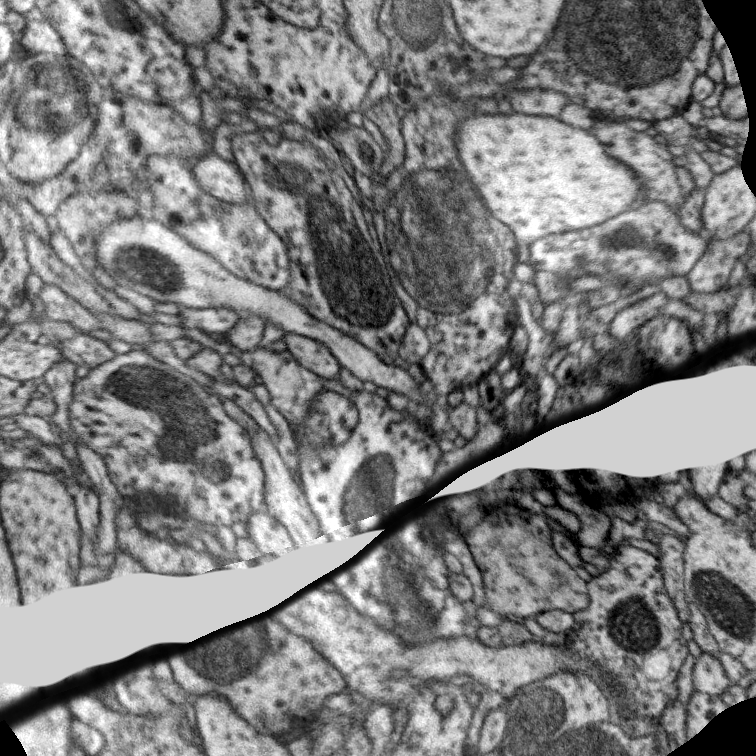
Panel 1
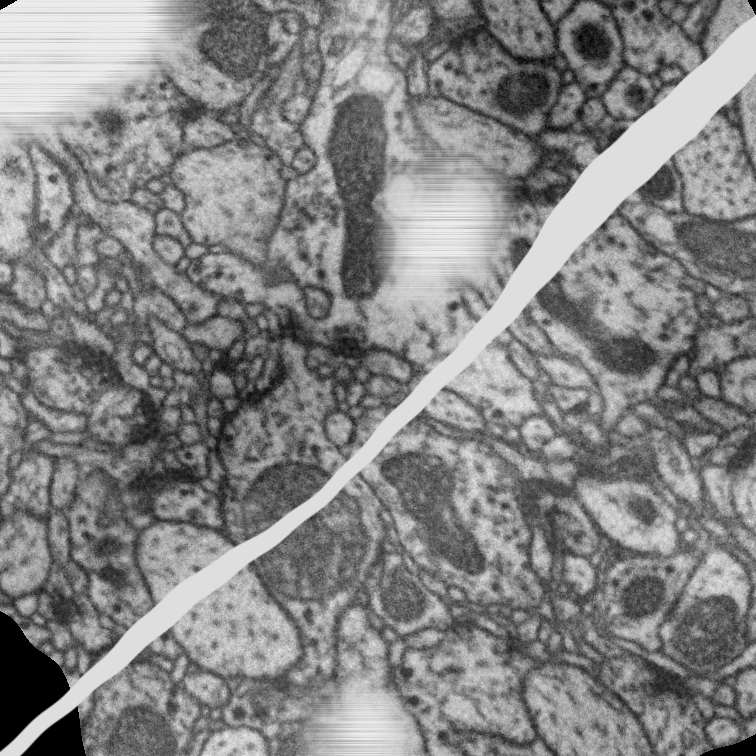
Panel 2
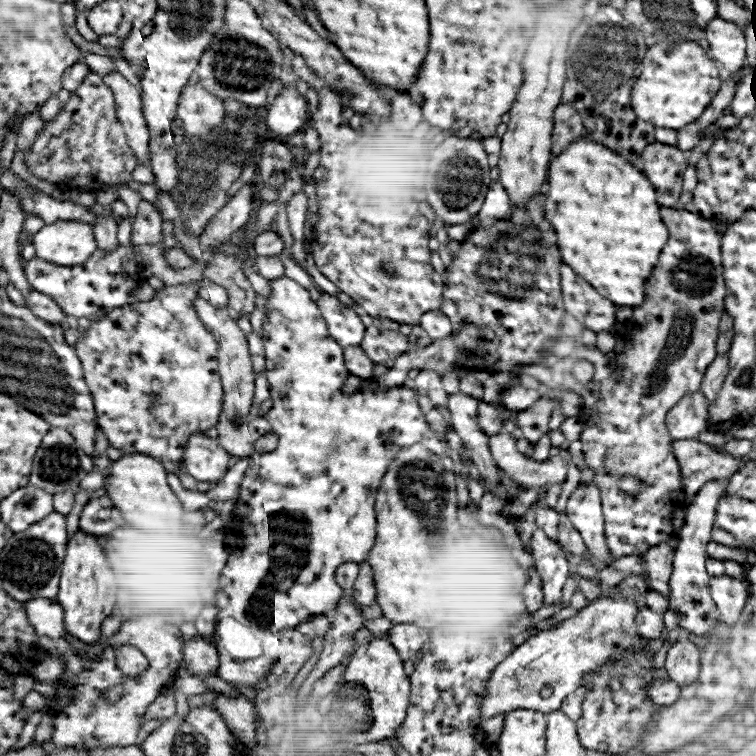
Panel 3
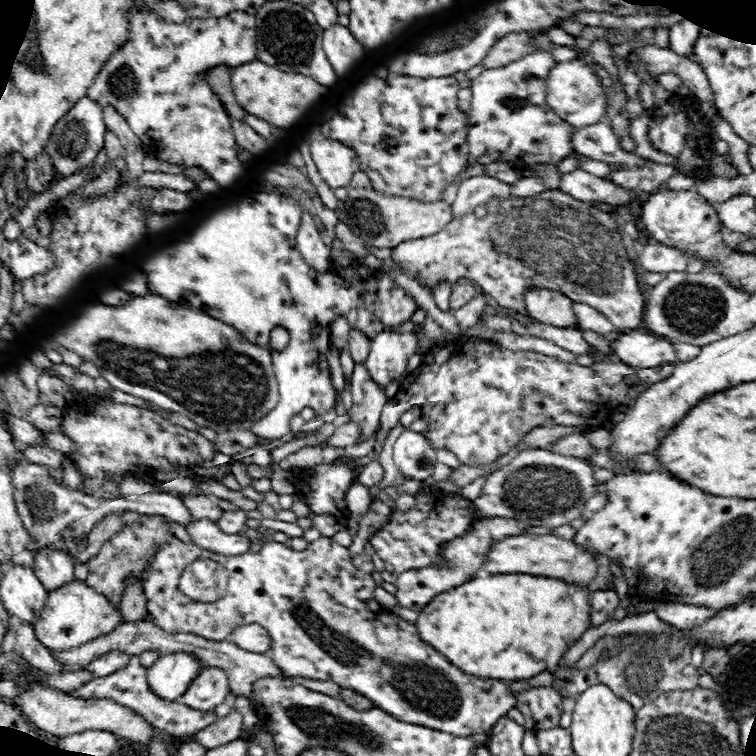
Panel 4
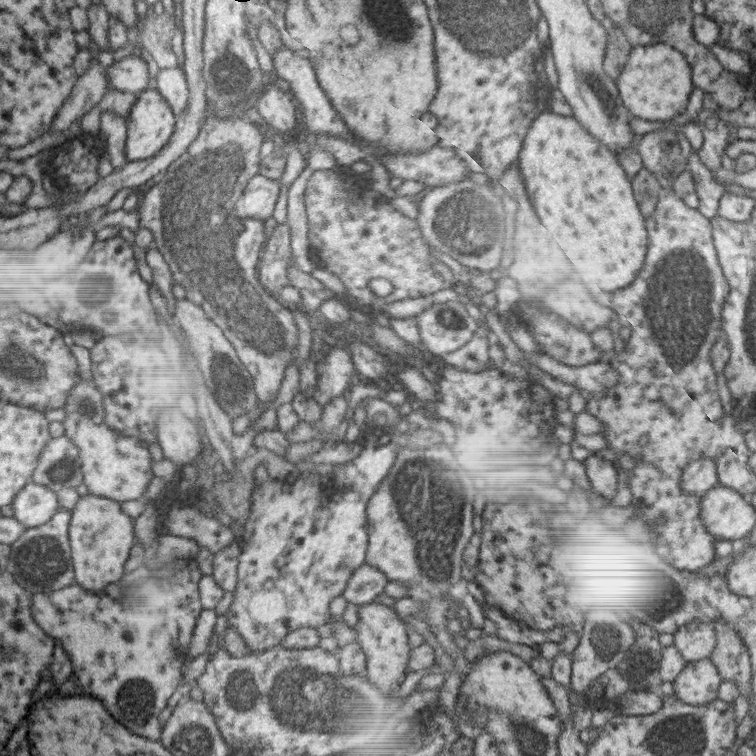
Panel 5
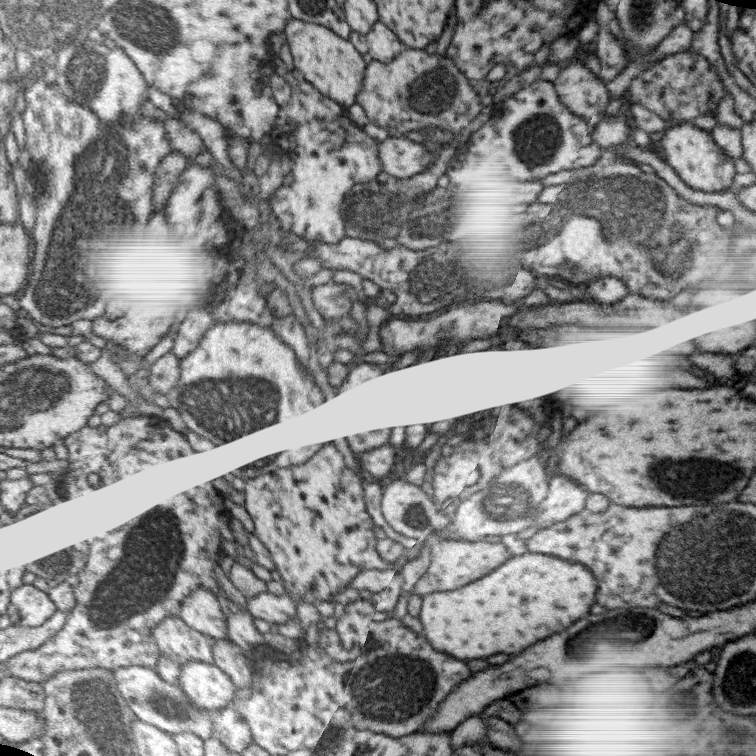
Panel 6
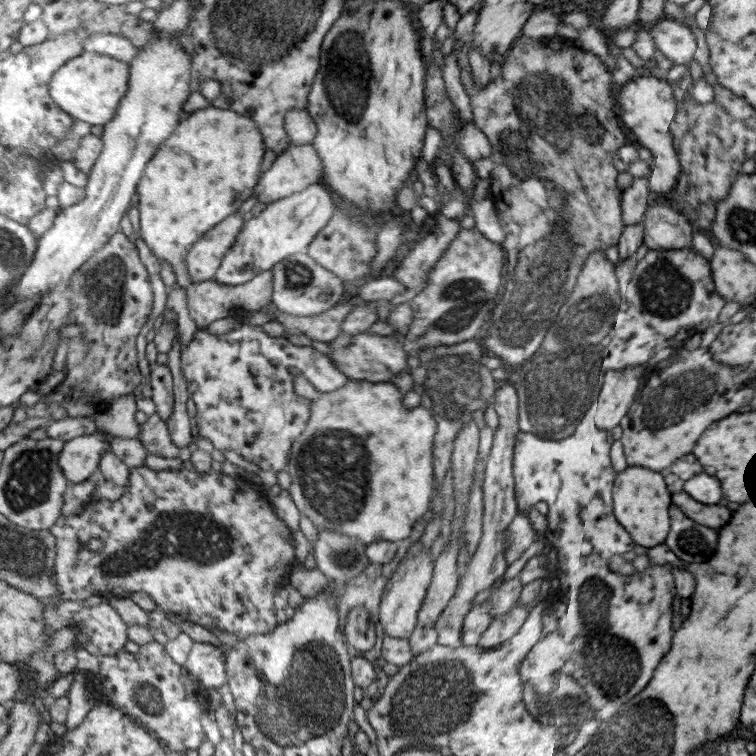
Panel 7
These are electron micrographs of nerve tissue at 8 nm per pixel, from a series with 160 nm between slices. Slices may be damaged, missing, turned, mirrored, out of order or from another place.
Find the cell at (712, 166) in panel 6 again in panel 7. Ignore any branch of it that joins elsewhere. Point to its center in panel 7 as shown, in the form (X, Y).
(646, 104)

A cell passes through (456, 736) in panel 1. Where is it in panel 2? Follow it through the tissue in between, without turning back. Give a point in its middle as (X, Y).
(358, 218)

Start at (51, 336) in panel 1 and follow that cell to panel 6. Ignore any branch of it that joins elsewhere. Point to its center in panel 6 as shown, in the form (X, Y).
(583, 94)

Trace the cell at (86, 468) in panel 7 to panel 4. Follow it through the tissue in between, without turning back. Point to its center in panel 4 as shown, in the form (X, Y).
(171, 674)

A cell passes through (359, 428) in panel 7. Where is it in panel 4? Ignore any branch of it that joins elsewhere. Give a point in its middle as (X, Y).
(182, 359)

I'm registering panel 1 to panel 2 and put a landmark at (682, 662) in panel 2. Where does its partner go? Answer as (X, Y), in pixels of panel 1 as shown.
(64, 67)

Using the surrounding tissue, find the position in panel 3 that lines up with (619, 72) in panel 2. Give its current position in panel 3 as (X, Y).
(23, 528)

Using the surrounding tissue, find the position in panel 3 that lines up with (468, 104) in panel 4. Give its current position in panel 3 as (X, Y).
(93, 322)

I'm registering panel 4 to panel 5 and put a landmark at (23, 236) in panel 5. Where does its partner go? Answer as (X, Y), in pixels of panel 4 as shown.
(608, 52)

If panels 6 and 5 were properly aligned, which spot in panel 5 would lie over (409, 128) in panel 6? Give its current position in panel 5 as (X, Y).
(127, 417)

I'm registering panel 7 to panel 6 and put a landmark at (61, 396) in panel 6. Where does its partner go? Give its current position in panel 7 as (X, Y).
(302, 668)

